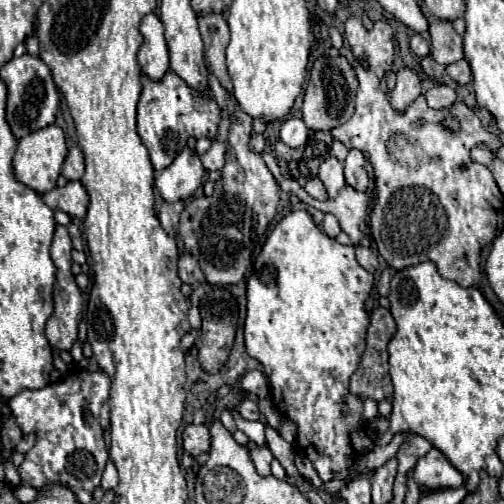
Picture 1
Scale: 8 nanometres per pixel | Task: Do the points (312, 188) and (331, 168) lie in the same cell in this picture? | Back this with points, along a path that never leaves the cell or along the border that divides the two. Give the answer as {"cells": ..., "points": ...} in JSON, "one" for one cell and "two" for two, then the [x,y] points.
{"cells":"two","points":[[317,177],[320,178],[320,180],[324,183],[327,199]]}

